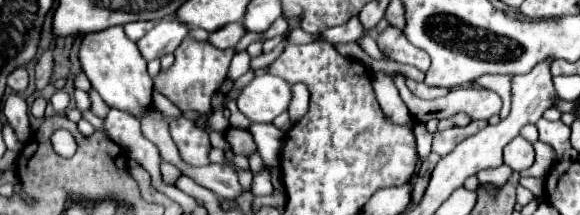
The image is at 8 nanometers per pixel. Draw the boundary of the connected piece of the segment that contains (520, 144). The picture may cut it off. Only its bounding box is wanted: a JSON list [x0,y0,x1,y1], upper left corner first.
[504,137,534,171]

